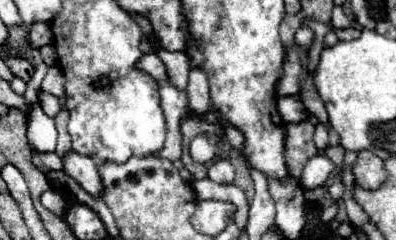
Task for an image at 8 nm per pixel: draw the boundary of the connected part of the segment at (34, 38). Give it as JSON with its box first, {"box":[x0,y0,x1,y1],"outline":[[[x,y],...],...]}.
{"box":[29,24,53,46],"outline":[[[33,24],[29,28],[29,40],[33,46],[45,46],[45,44],[51,44],[53,42],[53,36],[51,36],[51,26],[49,24]]]}

